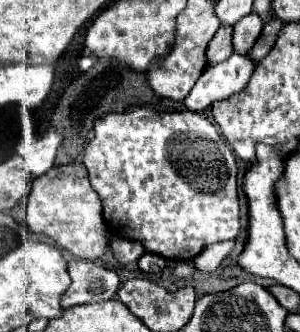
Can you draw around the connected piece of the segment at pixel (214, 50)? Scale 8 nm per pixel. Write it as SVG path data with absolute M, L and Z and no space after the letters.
M222 25L208 45L206 61L208 61L208 65L220 63L220 61L226 61L232 53L234 53L234 49L232 49L232 25Z

